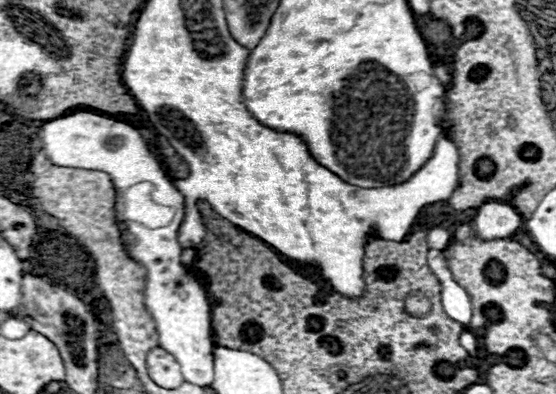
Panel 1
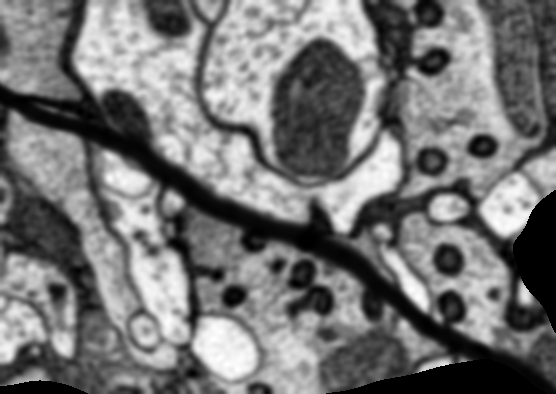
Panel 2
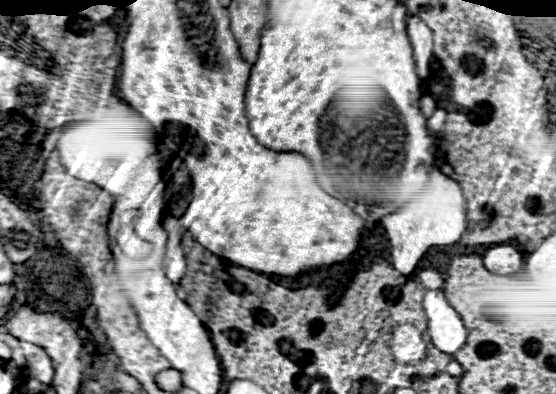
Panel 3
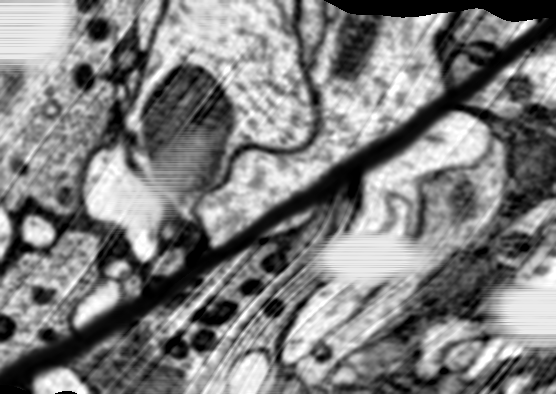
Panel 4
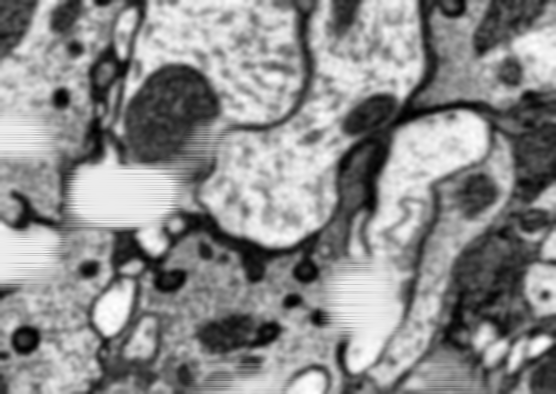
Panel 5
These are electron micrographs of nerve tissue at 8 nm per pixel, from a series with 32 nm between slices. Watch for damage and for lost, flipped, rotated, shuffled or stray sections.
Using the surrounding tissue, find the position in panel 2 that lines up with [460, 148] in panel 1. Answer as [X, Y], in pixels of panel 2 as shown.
[403, 143]

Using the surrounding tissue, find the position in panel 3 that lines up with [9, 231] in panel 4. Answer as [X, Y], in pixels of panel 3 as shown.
[533, 262]

